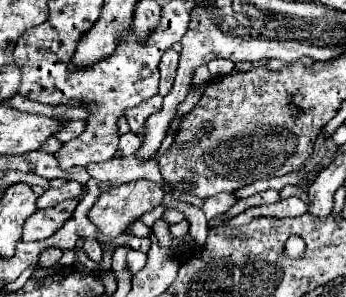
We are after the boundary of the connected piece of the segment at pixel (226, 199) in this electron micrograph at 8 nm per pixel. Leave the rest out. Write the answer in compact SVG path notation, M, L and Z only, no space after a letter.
M233 192L215 194L215 196L211 196L211 198L205 200L203 212L205 212L205 216L211 220L211 218L215 218L215 216L219 216L219 214L225 214L237 200L239 200L239 198L237 198Z

